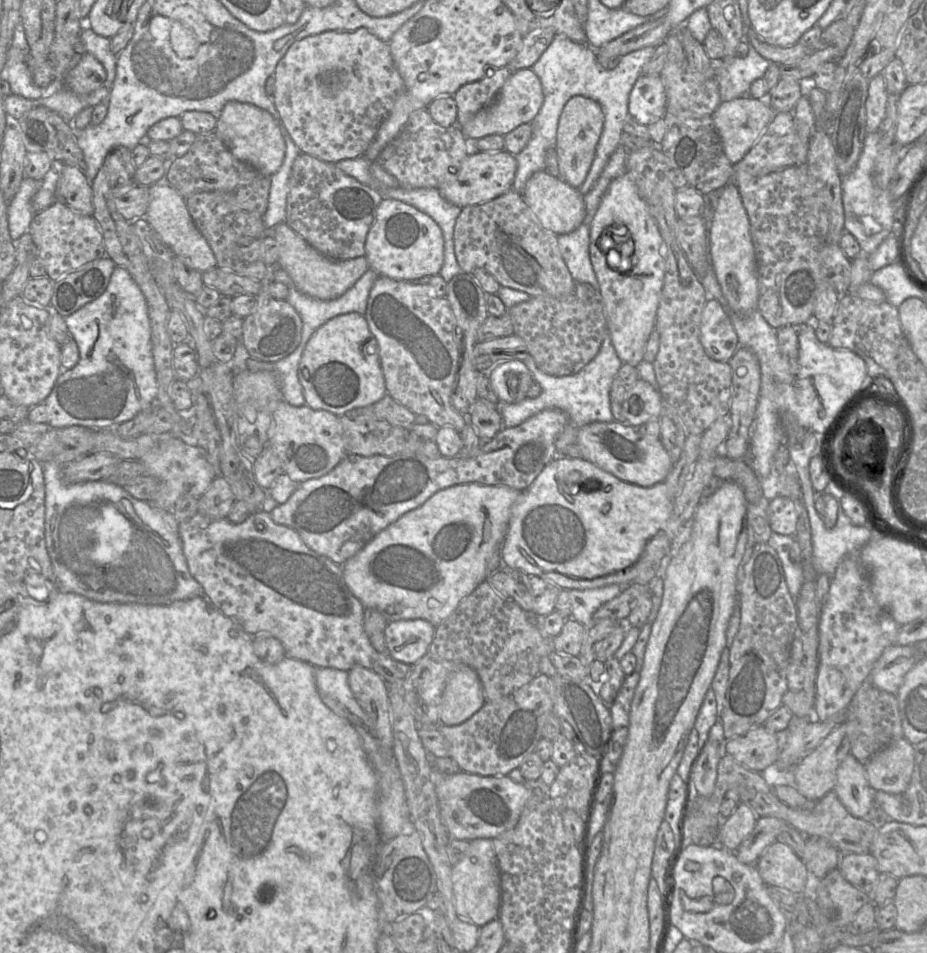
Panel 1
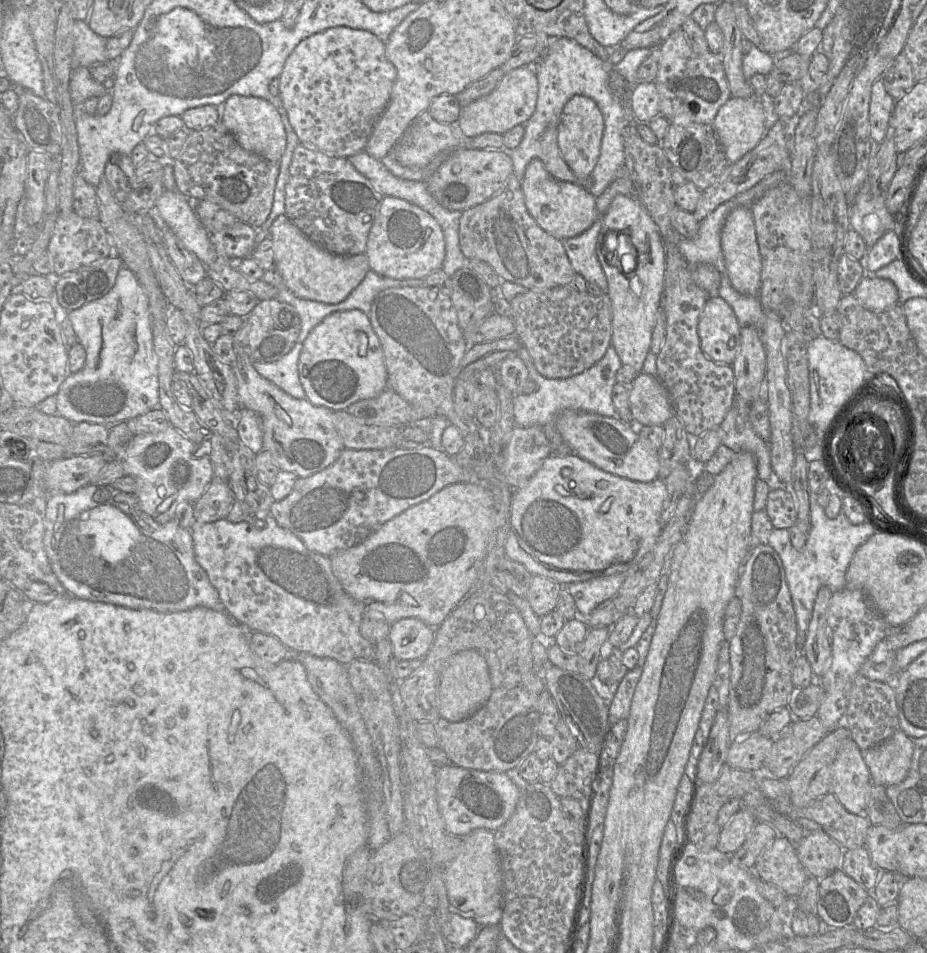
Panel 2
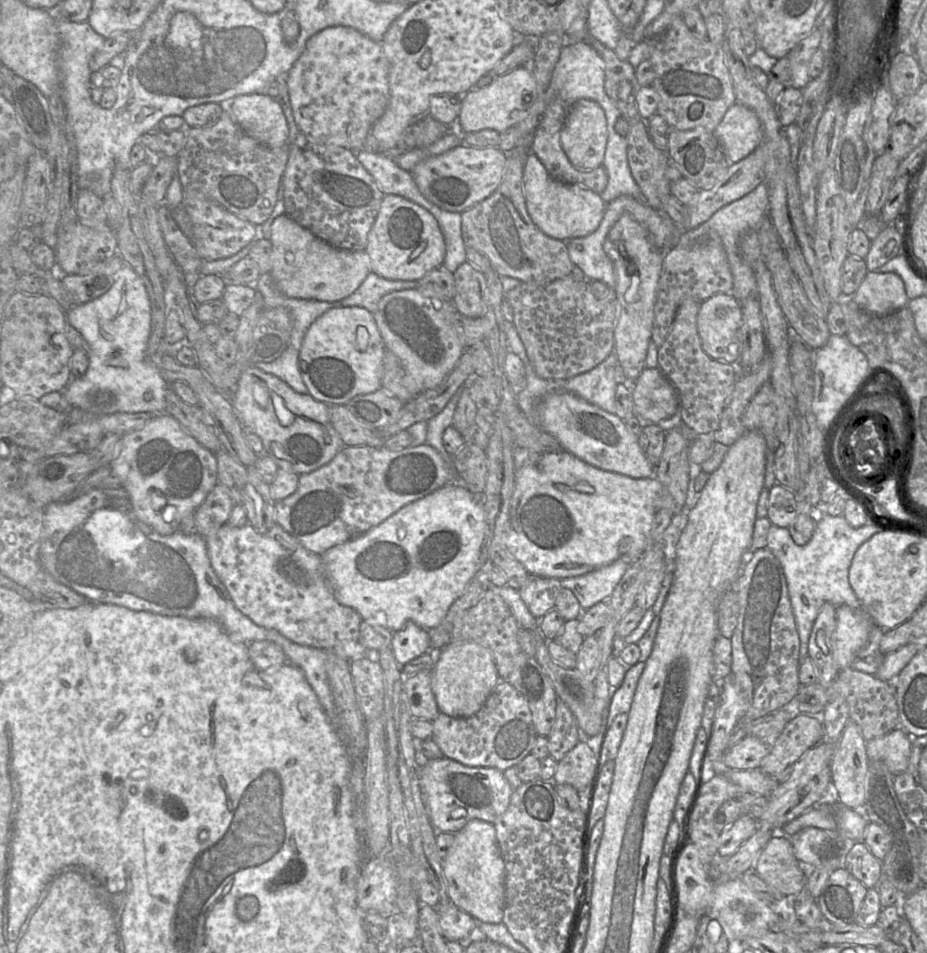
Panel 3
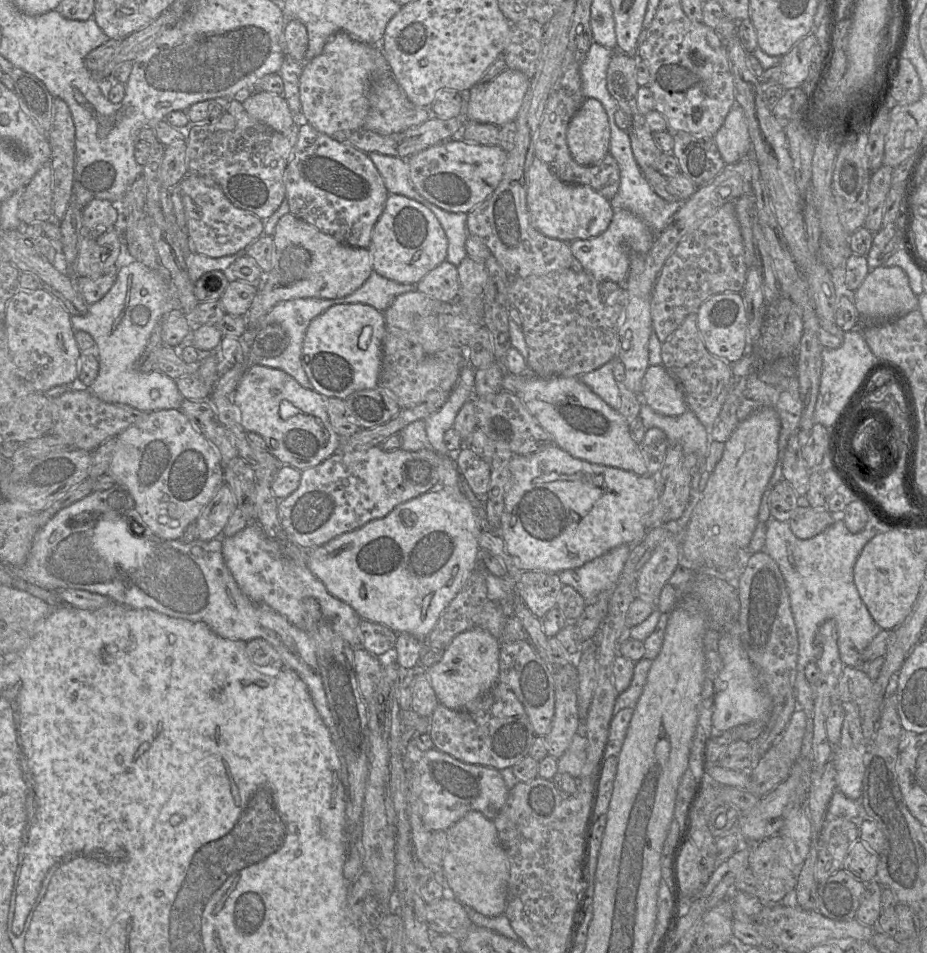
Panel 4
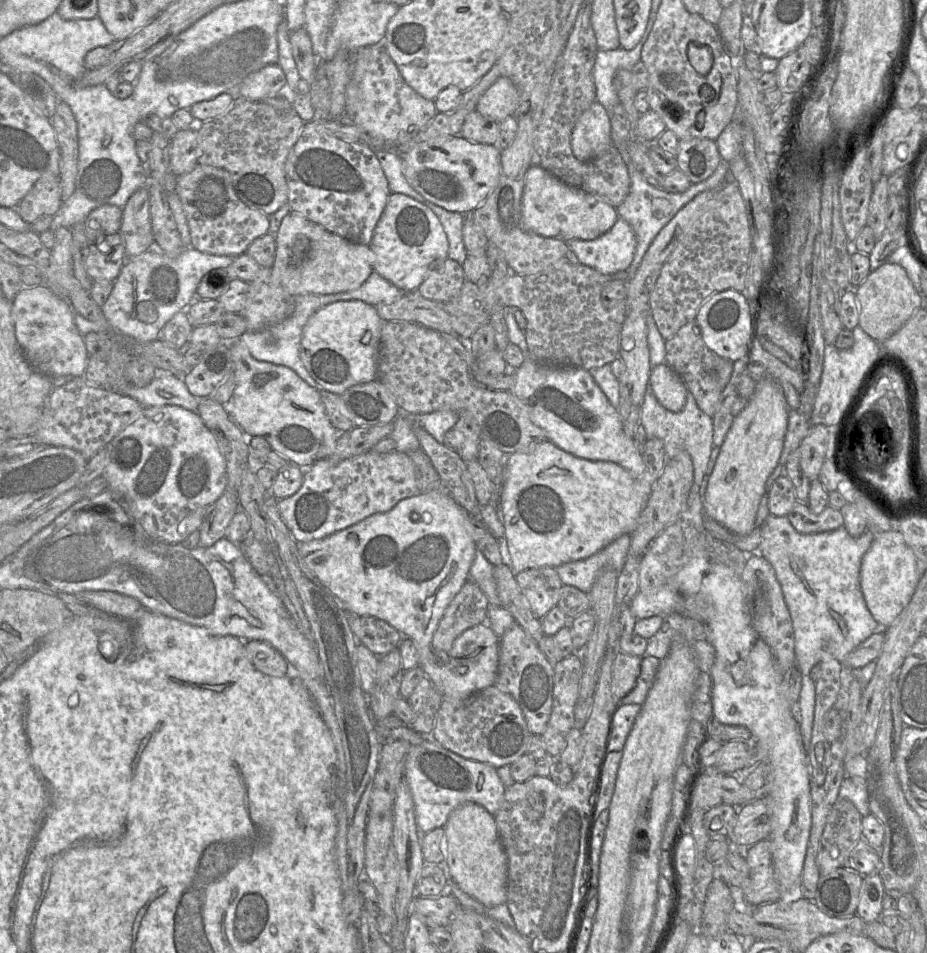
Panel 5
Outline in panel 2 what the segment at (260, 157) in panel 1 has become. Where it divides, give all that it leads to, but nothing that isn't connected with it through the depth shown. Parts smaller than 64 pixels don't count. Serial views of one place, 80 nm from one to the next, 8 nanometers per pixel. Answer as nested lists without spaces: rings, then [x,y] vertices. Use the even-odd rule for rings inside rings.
[[[232,95],[224,102],[221,122],[245,150],[272,162],[279,162],[286,150],[287,135],[275,106],[255,96]]]

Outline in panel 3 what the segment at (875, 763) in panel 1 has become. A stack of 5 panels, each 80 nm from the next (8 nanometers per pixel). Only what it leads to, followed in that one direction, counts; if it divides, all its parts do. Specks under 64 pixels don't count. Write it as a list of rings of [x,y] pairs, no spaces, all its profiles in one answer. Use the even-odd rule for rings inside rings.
[[[901,727],[866,743],[870,761],[884,762],[893,775],[905,771],[911,752],[911,736]]]

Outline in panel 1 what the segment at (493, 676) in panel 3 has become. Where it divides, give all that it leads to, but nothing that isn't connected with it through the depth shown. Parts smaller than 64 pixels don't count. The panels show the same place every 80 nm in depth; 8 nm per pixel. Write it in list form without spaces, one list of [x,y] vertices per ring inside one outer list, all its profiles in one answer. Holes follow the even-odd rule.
[[[461,666],[446,681],[439,724],[459,725],[475,714],[484,703],[483,688],[478,674],[469,666]]]

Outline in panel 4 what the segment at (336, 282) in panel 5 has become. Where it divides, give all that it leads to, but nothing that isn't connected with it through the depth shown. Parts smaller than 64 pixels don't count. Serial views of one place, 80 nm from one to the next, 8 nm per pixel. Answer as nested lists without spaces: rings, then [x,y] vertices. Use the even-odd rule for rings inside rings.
[[[292,213],[284,214],[277,222],[273,238],[271,269],[262,274],[256,282],[258,292],[246,315],[247,329],[258,329],[257,323],[278,302],[296,298],[337,299],[352,294],[369,278],[374,271],[372,255],[368,247],[347,245],[332,235],[318,229]]]

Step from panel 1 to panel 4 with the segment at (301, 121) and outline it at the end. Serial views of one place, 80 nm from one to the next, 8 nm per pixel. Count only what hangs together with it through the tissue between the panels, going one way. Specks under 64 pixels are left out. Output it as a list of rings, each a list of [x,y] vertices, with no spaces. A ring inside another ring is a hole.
[[[337,32],[326,42],[322,52],[300,69],[299,93],[301,112],[316,130],[329,135],[340,142],[346,142],[348,135],[364,127],[369,110],[369,89],[377,79],[391,74],[389,66],[379,46],[362,43],[345,32]]]

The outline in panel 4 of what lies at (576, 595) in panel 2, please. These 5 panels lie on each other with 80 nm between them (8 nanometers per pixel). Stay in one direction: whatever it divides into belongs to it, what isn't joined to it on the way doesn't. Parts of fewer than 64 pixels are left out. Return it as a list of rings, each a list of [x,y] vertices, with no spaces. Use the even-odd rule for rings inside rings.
[[[621,544],[583,566],[558,573],[563,585],[573,587],[587,603],[617,585],[633,545]]]

